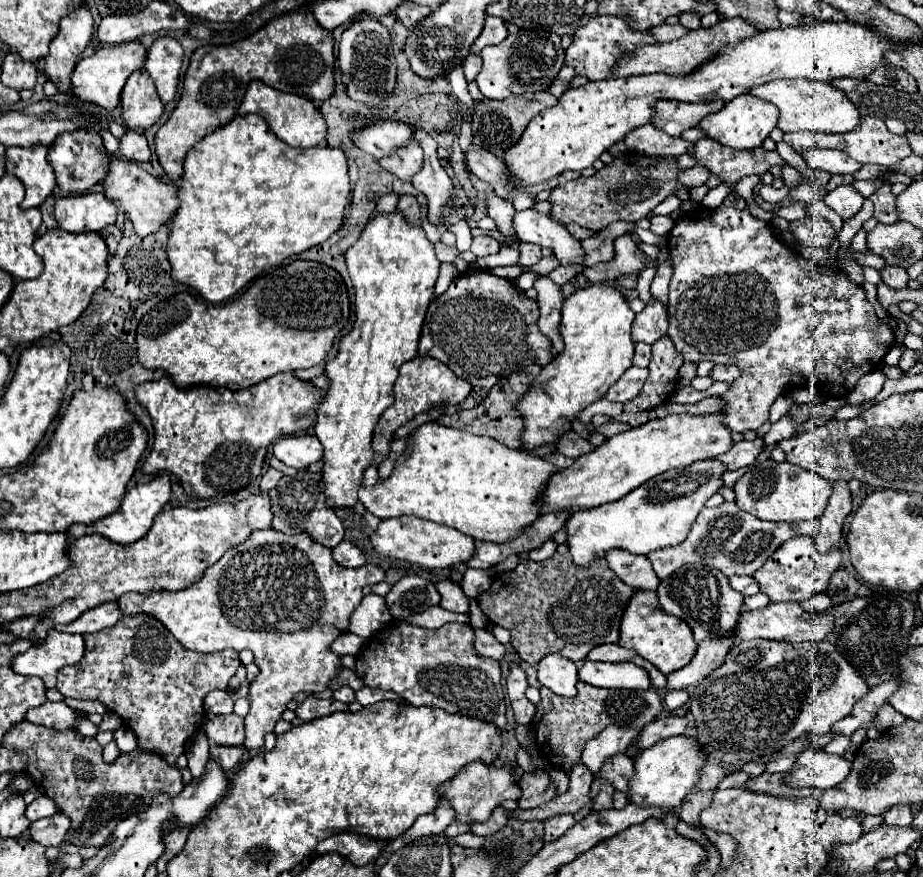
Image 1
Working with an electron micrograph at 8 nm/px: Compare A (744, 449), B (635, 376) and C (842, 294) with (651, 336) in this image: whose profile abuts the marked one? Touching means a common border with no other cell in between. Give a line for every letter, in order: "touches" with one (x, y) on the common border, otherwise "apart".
A: apart
B: apart
C: touches (667, 320)

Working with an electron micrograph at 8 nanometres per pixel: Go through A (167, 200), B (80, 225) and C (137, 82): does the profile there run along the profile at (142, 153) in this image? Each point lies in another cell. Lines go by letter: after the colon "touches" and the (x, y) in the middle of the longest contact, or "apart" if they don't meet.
A: touches (127, 159)
B: apart
C: touches (135, 130)

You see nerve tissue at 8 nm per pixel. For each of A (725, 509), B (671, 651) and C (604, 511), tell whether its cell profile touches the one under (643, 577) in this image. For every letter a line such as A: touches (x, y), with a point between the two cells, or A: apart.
A: touches (652, 567)
B: touches (645, 589)
C: touches (625, 550)

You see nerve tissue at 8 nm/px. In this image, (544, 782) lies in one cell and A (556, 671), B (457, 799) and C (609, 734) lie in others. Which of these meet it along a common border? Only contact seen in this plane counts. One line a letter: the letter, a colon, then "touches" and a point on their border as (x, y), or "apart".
A: apart
B: touches (520, 790)
C: apart

